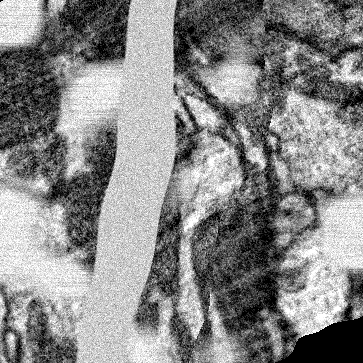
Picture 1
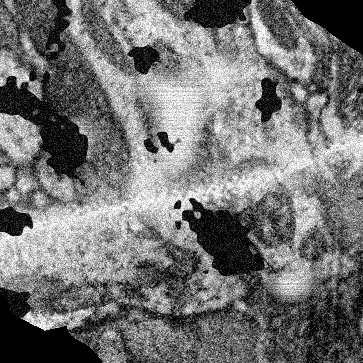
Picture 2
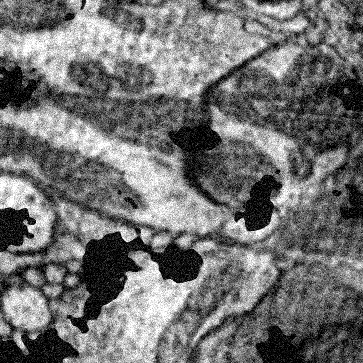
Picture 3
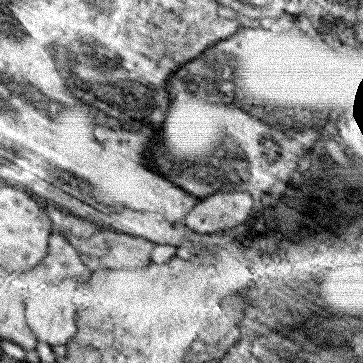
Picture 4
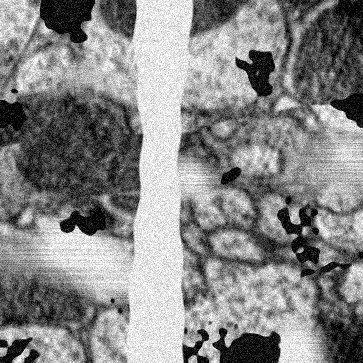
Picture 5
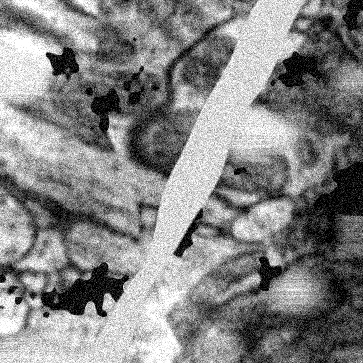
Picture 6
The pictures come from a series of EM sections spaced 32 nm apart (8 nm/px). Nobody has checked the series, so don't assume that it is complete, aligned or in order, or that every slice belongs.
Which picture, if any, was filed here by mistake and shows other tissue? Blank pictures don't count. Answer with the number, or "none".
5

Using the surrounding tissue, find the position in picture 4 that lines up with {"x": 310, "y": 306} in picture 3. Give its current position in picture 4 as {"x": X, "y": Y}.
{"x": 311, "y": 291}

